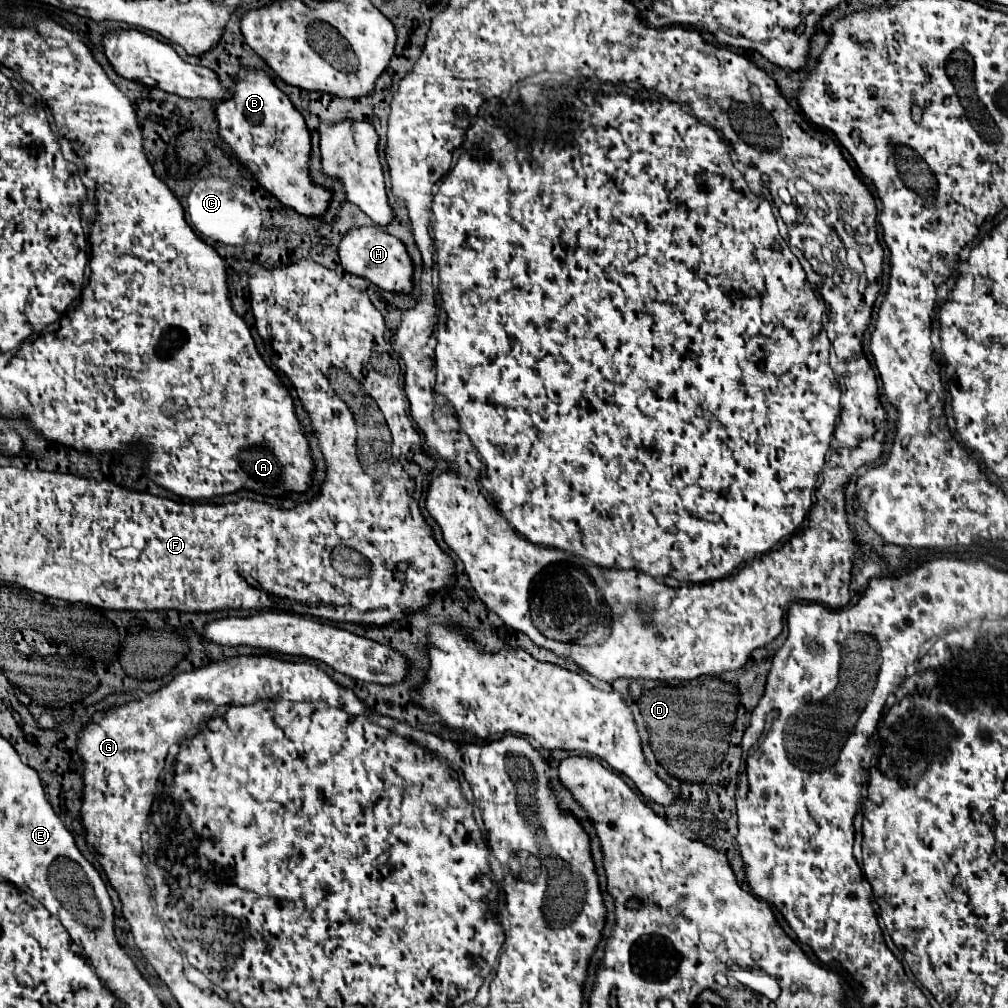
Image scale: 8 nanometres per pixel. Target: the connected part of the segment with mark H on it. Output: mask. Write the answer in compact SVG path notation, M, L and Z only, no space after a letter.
M374 226L350 228L338 246L338 254L340 254L340 264L344 270L370 280L382 290L388 290L388 292L410 292L412 290L412 284L410 284L412 262L410 262L410 256L404 244L380 228L374 228Z

